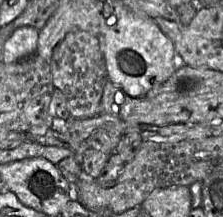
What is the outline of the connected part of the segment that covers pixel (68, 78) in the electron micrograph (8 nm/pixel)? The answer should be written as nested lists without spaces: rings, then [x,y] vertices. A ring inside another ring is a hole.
[[[81,30],[69,32],[55,48],[50,67],[54,87],[64,93],[72,118],[90,118],[100,114],[100,103],[108,76],[97,36]]]

